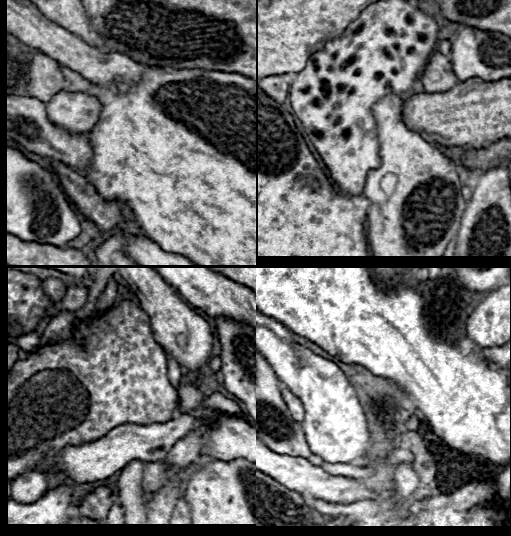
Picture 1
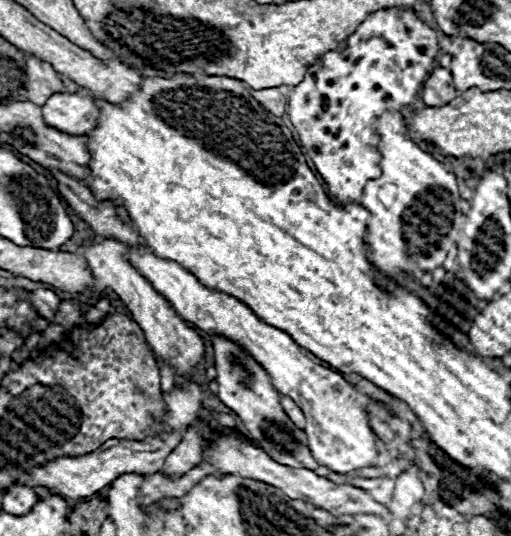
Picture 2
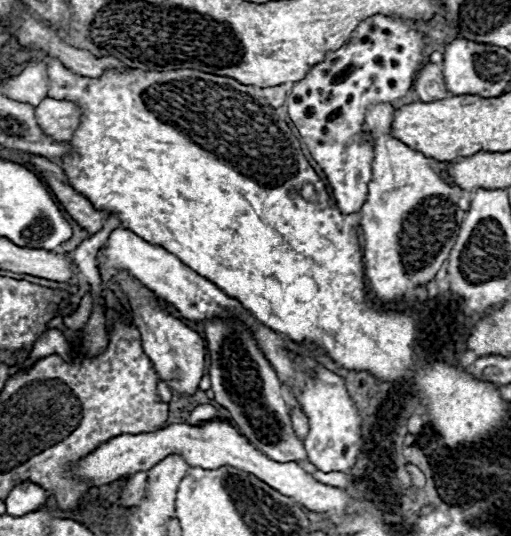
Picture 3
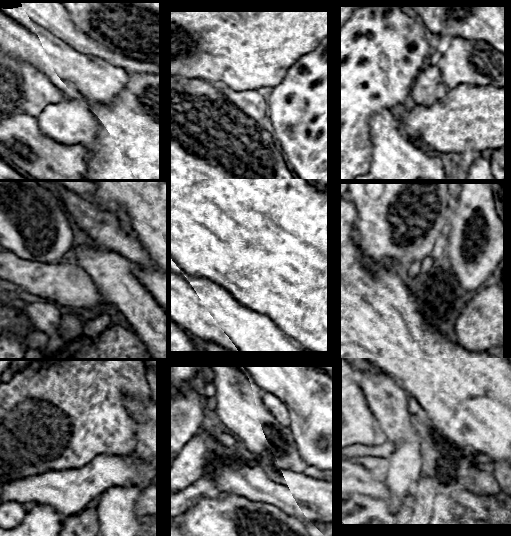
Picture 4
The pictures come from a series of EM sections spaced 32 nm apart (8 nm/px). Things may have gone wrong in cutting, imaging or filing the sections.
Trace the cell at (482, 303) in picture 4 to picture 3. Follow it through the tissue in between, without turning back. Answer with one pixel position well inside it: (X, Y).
(503, 332)

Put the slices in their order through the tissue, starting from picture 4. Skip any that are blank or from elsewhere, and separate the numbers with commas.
4, 2, 1, 3

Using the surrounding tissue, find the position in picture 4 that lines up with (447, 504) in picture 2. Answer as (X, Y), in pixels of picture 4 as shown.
(443, 482)

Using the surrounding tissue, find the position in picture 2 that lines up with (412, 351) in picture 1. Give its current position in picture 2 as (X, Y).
(414, 361)

